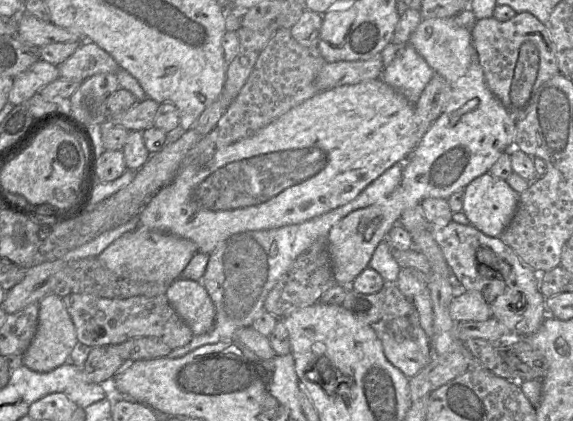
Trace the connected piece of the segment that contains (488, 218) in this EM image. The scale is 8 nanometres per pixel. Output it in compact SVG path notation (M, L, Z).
M489 171L477 176L464 187L462 211L471 225L489 237L500 237L509 225L518 205L519 194L505 179Z

